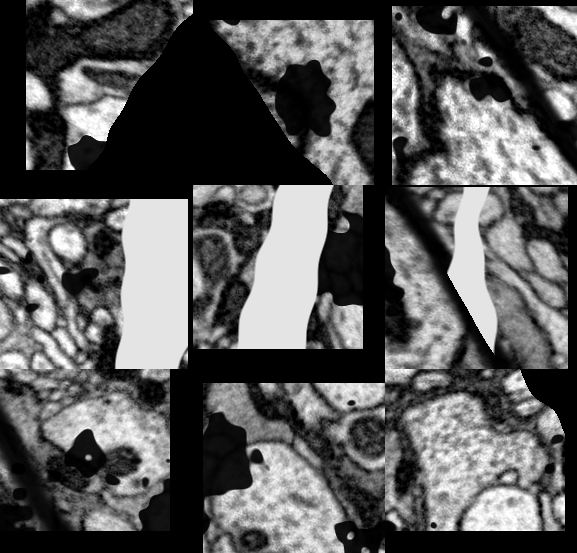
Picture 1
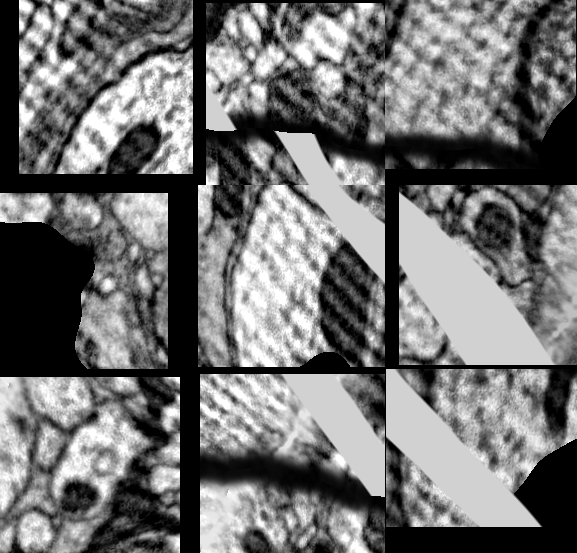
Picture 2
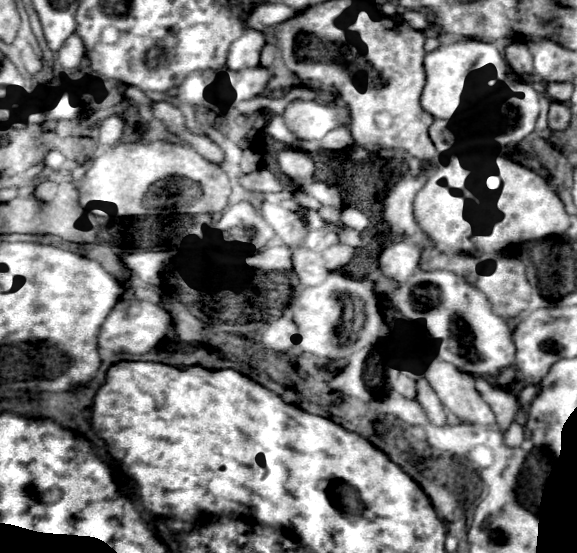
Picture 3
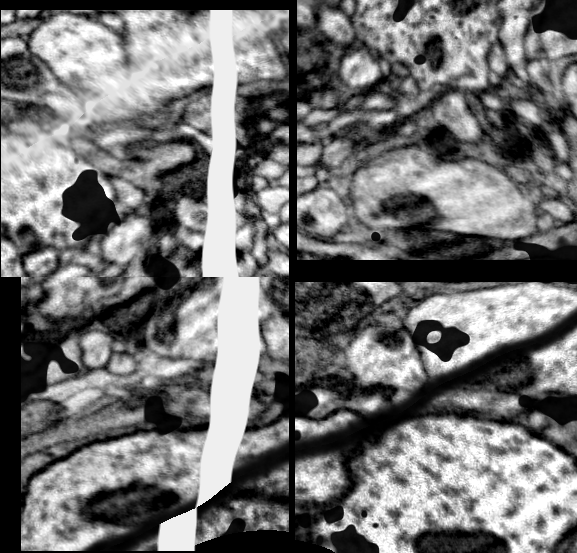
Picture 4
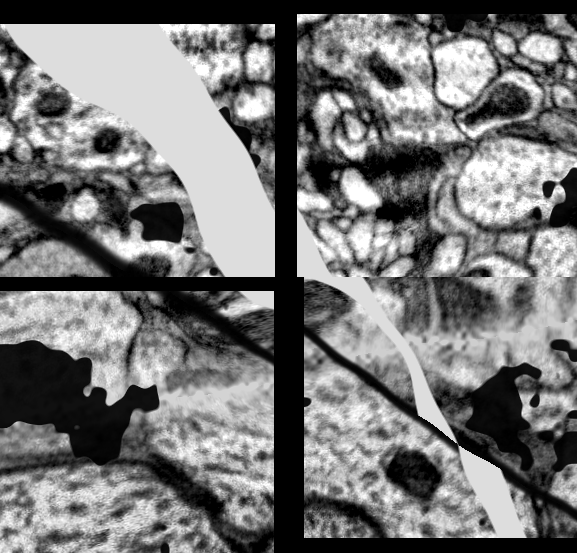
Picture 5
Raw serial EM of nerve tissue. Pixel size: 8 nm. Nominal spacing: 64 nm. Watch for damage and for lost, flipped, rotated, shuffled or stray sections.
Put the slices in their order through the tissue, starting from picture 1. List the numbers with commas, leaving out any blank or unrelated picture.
1, 4, 2, 5, 3

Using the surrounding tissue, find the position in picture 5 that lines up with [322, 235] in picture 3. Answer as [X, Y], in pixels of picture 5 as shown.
[379, 252]

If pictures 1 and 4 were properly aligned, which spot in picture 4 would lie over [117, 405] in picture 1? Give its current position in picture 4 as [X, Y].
[479, 178]

